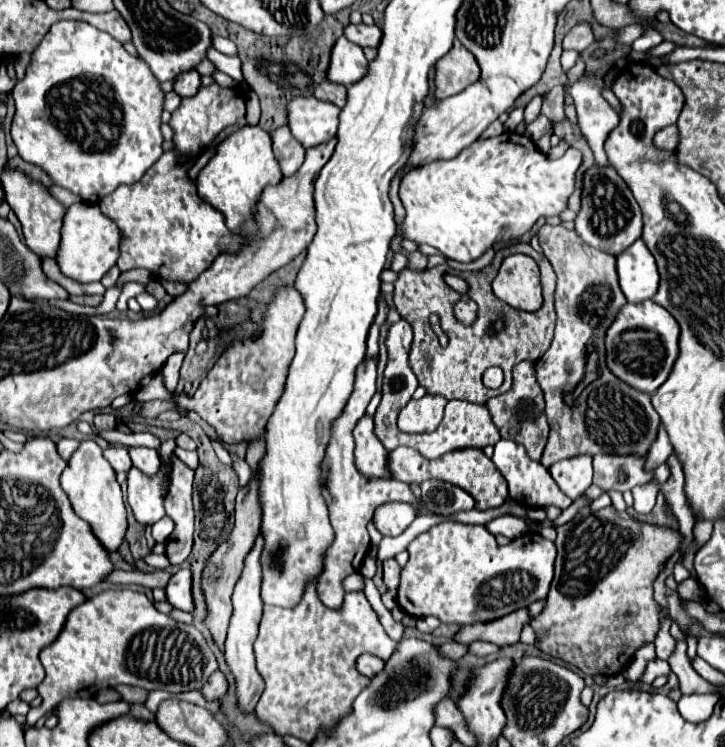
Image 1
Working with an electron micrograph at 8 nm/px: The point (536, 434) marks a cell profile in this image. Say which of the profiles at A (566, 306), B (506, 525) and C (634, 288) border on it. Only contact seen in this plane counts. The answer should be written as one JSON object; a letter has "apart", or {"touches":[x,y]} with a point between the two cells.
{"A":{"touches":[544,409]},"B":"apart","C":"apart"}

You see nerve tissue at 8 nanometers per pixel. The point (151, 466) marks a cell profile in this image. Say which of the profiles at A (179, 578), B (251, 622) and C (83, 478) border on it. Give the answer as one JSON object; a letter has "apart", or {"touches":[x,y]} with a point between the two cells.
{"A":"apart","B":"apart","C":"apart"}

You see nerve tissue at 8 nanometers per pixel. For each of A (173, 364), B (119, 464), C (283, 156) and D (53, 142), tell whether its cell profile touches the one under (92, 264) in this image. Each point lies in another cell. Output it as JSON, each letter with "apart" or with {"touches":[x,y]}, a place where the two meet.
{"A":"apart","B":"apart","C":"apart","D":{"touches":[90,202]}}

